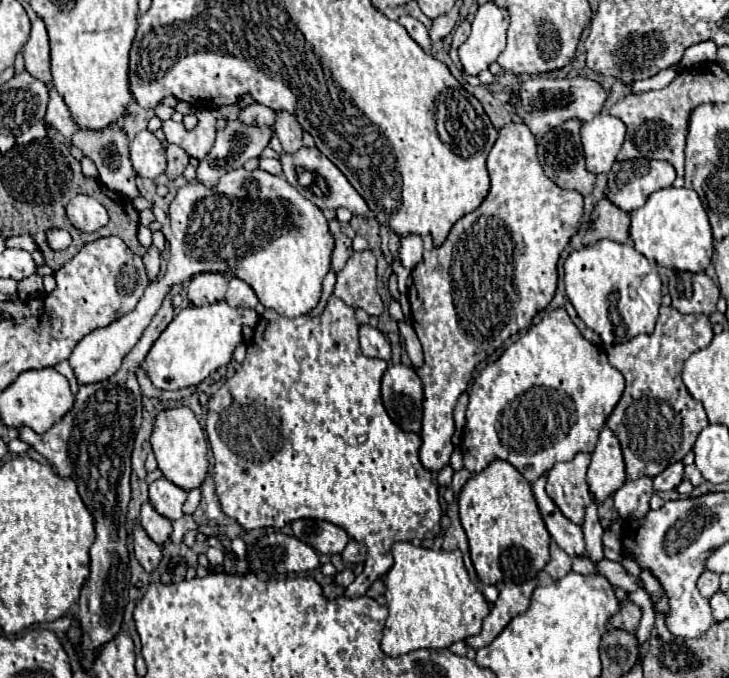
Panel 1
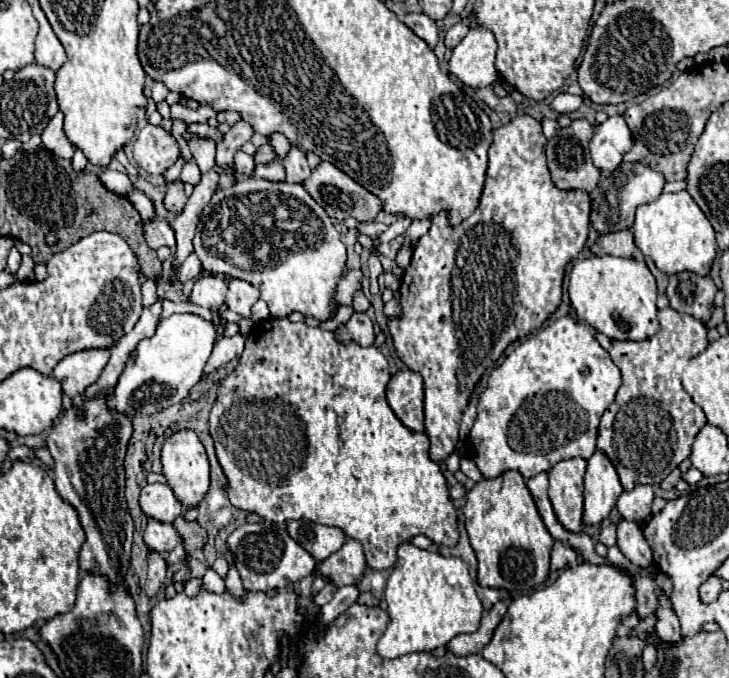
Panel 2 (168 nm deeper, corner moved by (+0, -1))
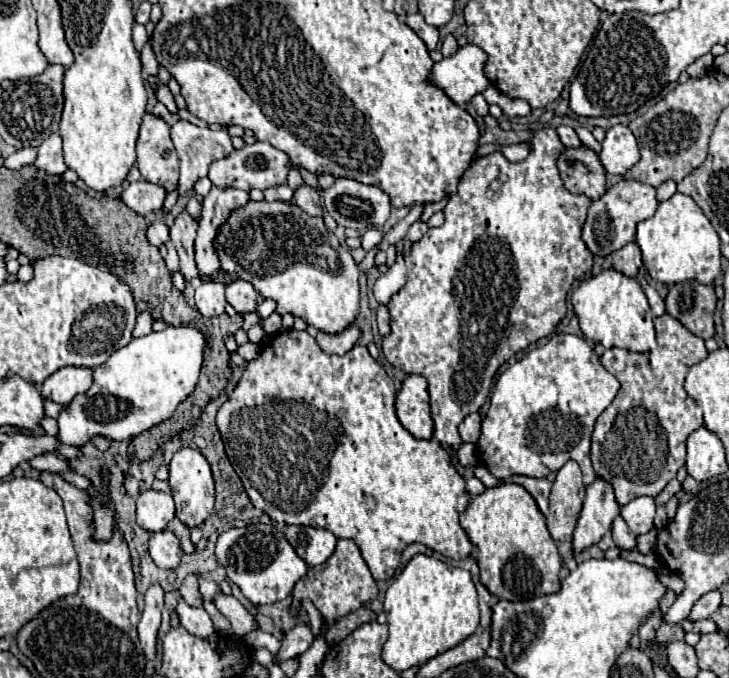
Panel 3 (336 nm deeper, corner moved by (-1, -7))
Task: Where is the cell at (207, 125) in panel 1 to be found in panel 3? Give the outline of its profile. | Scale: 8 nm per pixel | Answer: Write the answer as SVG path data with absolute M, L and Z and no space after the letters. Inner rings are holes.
M255 141L253 145L245 145L243 149L235 149L229 157L215 161L209 169L209 179L219 189L235 187L235 189L243 189L243 191L251 191L251 189L265 191L269 187L277 187L277 185L287 183L287 173L291 167L289 163L291 163L291 159L287 153L279 151L277 147L273 147L265 141Z

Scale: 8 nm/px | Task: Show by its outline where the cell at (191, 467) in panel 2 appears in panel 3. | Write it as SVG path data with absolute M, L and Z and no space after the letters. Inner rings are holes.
M179 449L169 465L169 485L175 499L175 515L177 519L187 525L189 529L203 525L203 521L213 513L215 503L215 489L213 489L213 477L207 459L197 449Z

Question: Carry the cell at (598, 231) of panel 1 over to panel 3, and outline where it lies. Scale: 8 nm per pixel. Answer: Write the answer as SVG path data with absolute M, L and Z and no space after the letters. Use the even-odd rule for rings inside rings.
M627 243L619 251L607 255L603 261L603 269L615 269L627 277L637 277L637 271L641 266L641 249L637 247L637 243Z

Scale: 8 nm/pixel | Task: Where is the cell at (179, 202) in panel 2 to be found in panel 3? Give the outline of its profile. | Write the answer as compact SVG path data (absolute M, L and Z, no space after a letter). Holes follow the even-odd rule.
M183 211L171 227L171 243L179 253L179 261L181 261L179 273L187 281L199 277L199 269L195 263L195 247L193 247L195 237L197 237L197 221L187 211Z

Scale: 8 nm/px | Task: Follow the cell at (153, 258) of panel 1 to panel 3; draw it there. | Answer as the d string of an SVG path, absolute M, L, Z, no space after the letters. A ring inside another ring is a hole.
M147 311L139 313L137 317L137 323L135 323L135 329L133 329L133 337L143 337L143 335L149 335L151 333L151 325L153 325L153 319Z

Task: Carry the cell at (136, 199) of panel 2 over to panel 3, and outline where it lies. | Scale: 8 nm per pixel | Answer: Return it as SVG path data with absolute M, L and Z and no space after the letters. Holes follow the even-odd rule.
M157 219L153 225L149 225L147 239L149 239L151 245L157 245L157 247L167 245L169 243L169 229L167 229L167 225L161 219Z

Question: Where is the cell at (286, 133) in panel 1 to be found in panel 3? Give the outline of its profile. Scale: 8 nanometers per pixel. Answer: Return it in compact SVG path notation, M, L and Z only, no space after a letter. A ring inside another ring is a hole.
M301 185L295 191L295 205L313 215L313 217L323 217L323 209L321 209L321 201L319 201L319 193L315 189L311 189L309 185Z

